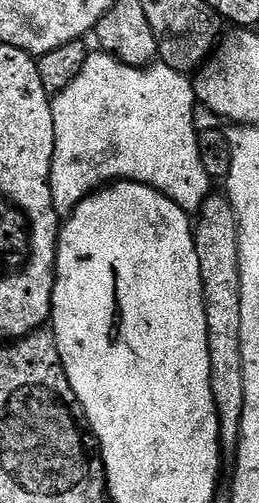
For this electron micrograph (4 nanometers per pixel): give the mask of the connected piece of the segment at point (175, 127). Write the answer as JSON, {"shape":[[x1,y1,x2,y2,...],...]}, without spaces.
{"shape":[[98,50,84,62,76,82,53,97,50,109,54,123,54,157,50,167,52,202,59,217,69,217,74,207,103,186,120,180,155,188,172,198,188,214,197,214,202,203,212,195,212,181,204,162,200,162,198,132,193,124,195,106,191,77,155,62,144,68,133,68,115,56]]}

